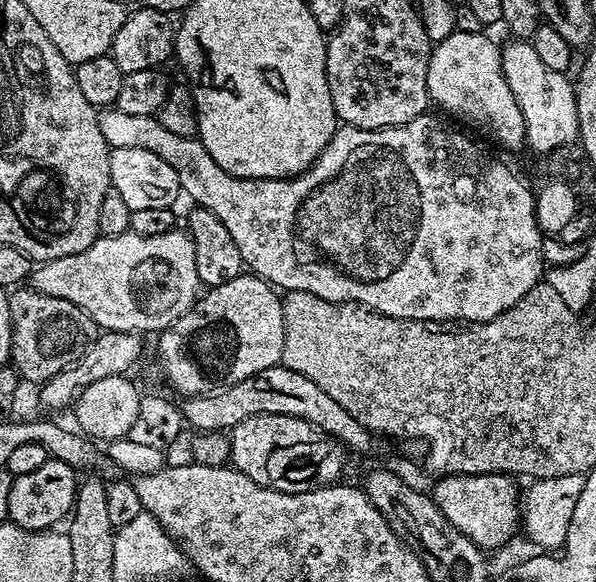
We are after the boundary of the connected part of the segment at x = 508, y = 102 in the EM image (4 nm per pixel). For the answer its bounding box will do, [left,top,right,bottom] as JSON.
[426,30,526,151]

